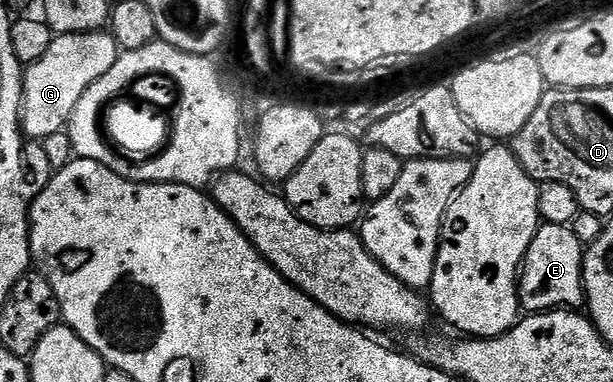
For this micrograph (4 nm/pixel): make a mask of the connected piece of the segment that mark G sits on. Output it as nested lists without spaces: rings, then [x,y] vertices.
[[[108,31],[61,33],[53,36],[46,55],[42,55],[38,63],[24,69],[24,98],[20,104],[20,128],[25,138],[36,143],[44,143],[47,142],[47,137],[52,137],[55,133],[63,134],[68,128],[69,119],[74,115],[74,107],[78,107],[78,99],[82,99],[82,95],[86,95],[88,88],[98,83],[98,79],[102,79],[102,75],[106,75],[110,67],[114,67],[121,52],[111,32]]]

